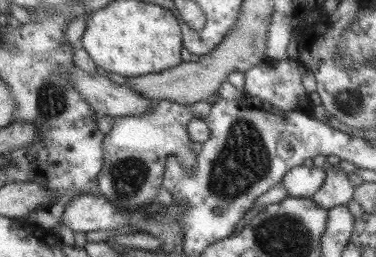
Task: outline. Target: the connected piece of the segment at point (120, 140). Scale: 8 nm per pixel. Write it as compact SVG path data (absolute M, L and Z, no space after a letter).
M167 99L157 100L154 106L150 106L146 112L140 115L120 116L114 118L114 124L110 133L105 135L103 144L104 163L102 171L98 174L98 190L102 196L114 202L118 208L134 208L151 204L154 202L160 190L165 173L166 158L174 155L178 163L186 169L188 173L194 171L194 165L198 163L197 154L194 153L193 142L190 139L188 125L194 119L201 119L198 114L194 114L190 106L179 104Z

